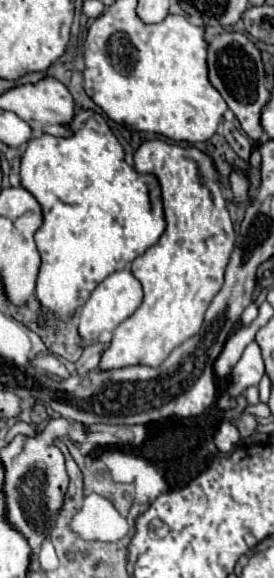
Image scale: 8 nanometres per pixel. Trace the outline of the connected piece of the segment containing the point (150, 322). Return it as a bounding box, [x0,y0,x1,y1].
[99,140,235,370]

